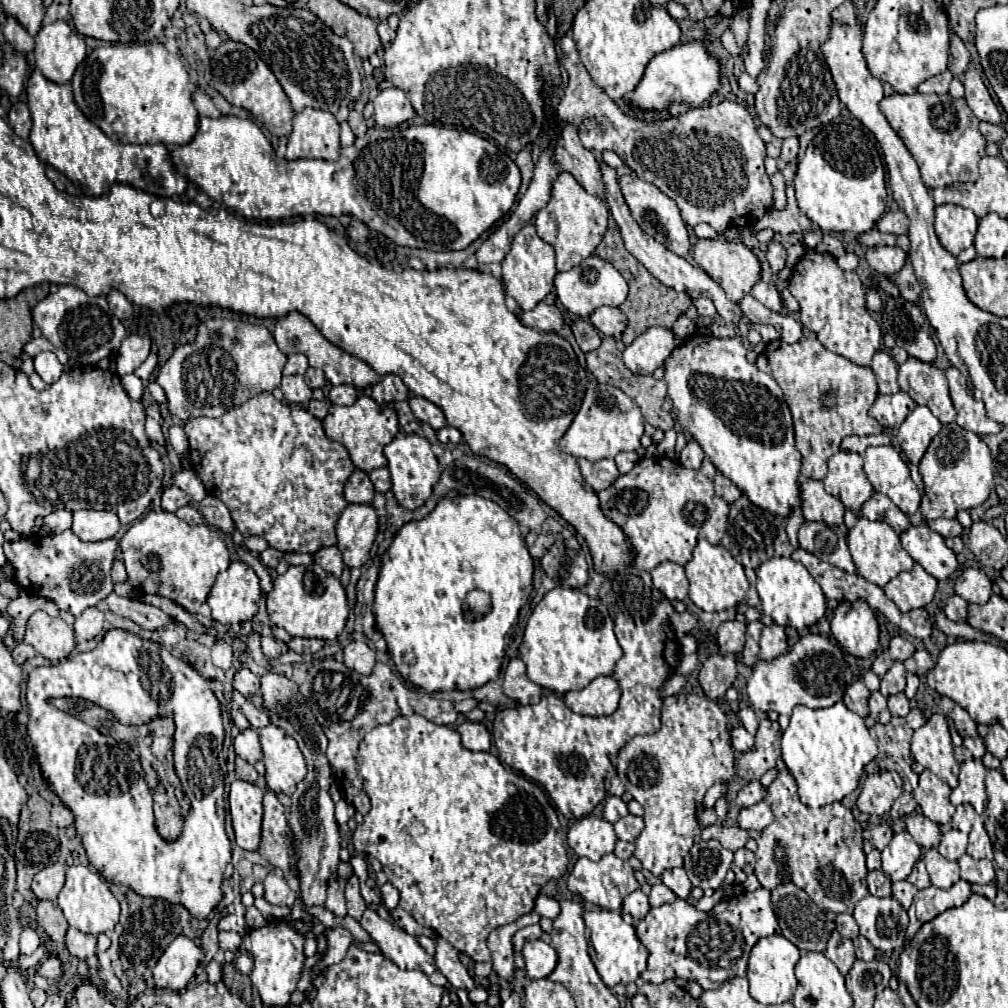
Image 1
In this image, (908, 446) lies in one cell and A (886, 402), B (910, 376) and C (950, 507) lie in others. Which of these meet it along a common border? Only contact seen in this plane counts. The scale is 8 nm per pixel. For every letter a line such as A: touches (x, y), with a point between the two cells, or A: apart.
A: touches (905, 419)
B: touches (931, 412)
C: touches (929, 444)

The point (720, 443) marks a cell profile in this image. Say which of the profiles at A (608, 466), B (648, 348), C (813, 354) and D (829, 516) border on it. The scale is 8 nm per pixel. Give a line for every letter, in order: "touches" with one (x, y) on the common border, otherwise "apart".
A: apart
B: touches (669, 355)
C: touches (789, 411)
D: touches (800, 494)

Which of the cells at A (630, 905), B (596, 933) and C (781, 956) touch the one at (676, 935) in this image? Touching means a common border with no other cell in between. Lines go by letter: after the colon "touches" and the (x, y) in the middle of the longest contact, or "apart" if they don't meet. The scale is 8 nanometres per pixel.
A: touches (646, 913)
B: touches (643, 947)
C: touches (753, 946)

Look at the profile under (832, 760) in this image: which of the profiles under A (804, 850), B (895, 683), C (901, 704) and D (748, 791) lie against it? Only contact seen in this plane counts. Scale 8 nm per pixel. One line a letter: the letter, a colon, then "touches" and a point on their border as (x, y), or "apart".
A: touches (797, 790)
B: apart
C: apart
D: apart

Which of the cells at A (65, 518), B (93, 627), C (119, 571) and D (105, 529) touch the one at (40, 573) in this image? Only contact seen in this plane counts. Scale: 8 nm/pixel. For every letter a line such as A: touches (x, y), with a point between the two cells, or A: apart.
A: touches (53, 534)
B: touches (86, 609)
C: touches (111, 568)
D: touches (88, 541)

